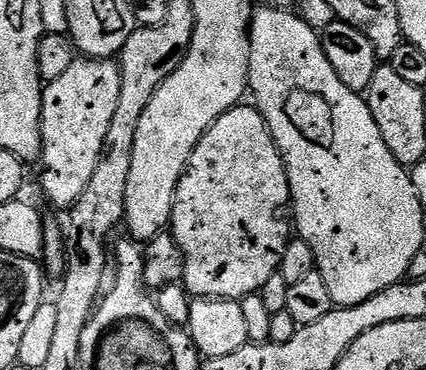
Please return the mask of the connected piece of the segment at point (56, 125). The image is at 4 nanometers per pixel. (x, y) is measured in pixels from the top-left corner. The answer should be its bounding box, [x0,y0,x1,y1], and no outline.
[40,58,120,210]

